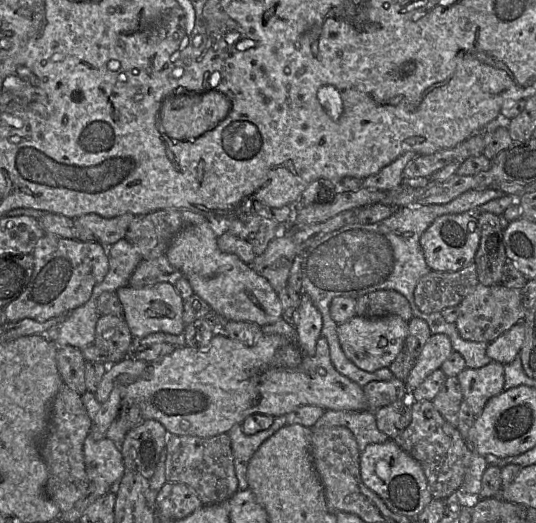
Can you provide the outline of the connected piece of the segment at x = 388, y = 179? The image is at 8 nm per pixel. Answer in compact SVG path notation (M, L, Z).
M414 152L405 153L378 173L363 179L362 187L386 192L396 190L403 183L403 170L416 155Z

